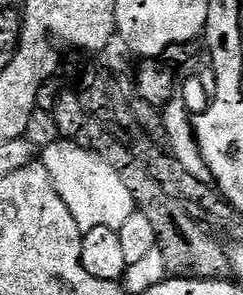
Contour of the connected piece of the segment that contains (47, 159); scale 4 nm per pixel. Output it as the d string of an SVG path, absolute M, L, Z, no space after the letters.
M56 138L53 144L44 148L42 163L50 174L54 190L70 210L81 233L94 230L98 226L119 230L122 222L126 222L126 218L130 218L130 214L138 210L137 197L126 190L118 170L107 164L99 151L91 152L76 143L80 142L72 138Z

